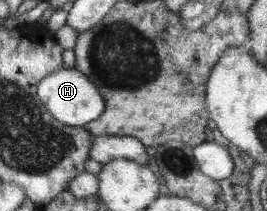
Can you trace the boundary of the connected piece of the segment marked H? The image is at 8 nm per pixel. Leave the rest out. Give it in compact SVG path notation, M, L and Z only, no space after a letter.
M60 68L47 75L37 85L37 97L43 106L58 120L70 126L85 126L98 119L104 111L104 99L95 85L74 68Z

